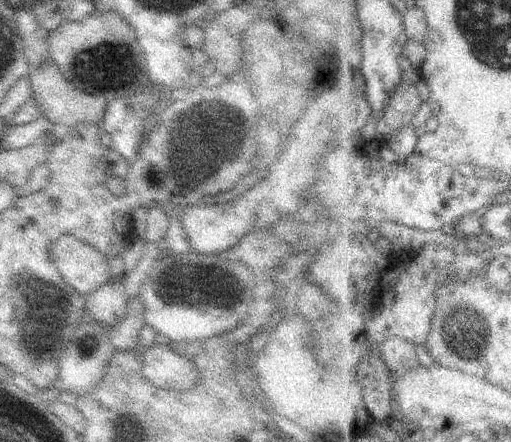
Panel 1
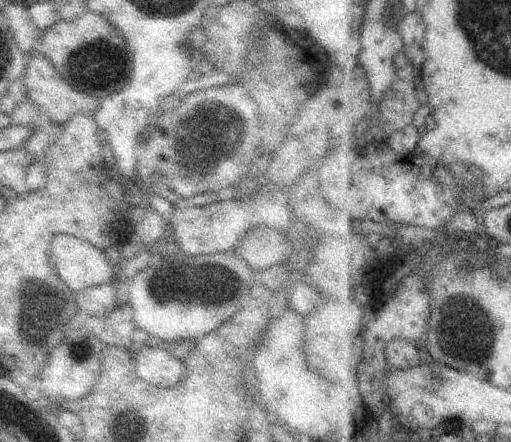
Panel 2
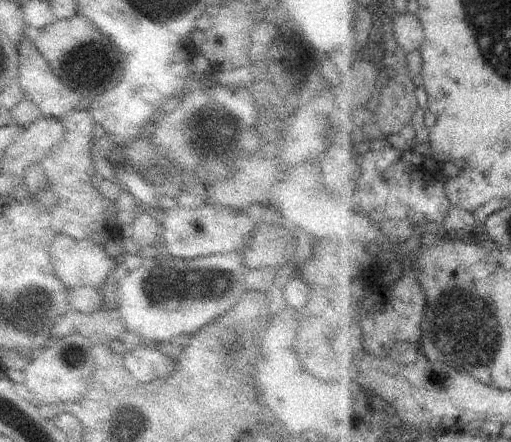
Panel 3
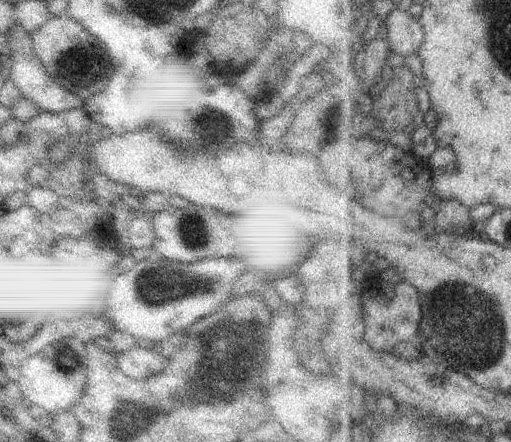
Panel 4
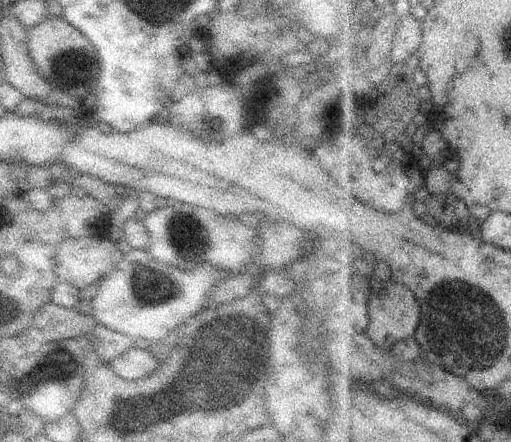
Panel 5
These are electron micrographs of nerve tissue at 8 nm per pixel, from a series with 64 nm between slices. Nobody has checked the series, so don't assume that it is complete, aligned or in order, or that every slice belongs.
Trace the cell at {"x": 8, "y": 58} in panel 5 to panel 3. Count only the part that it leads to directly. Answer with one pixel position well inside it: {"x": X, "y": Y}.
{"x": 39, "y": 83}

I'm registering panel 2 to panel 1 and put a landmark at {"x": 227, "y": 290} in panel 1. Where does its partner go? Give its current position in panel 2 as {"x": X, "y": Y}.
{"x": 227, "y": 290}

